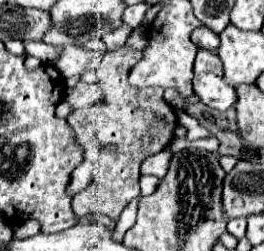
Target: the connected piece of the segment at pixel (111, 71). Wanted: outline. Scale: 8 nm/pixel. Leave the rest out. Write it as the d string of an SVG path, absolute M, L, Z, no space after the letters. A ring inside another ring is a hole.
M141 24L133 30L127 44L115 52L107 52L103 56L101 66L97 68L99 86L103 92L103 100L91 108L73 110L67 120L73 128L77 144L85 150L85 158L89 158L95 166L93 178L89 186L73 196L73 212L77 216L85 216L89 212L105 214L113 222L119 220L123 208L139 196L139 170L147 156L161 152L169 146L175 136L177 116L171 104L163 98L163 88L131 88L127 86L127 70L131 68L131 52L137 52L137 62L143 58L143 50L147 44L147 26ZM107 144L115 144L117 150L103 152Z

